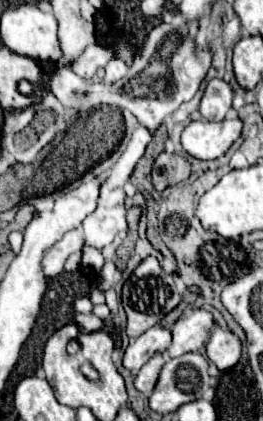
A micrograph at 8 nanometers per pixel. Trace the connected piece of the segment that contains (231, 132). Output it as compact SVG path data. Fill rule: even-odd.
M242 119L192 121L182 133L182 147L196 159L218 159L242 135Z

